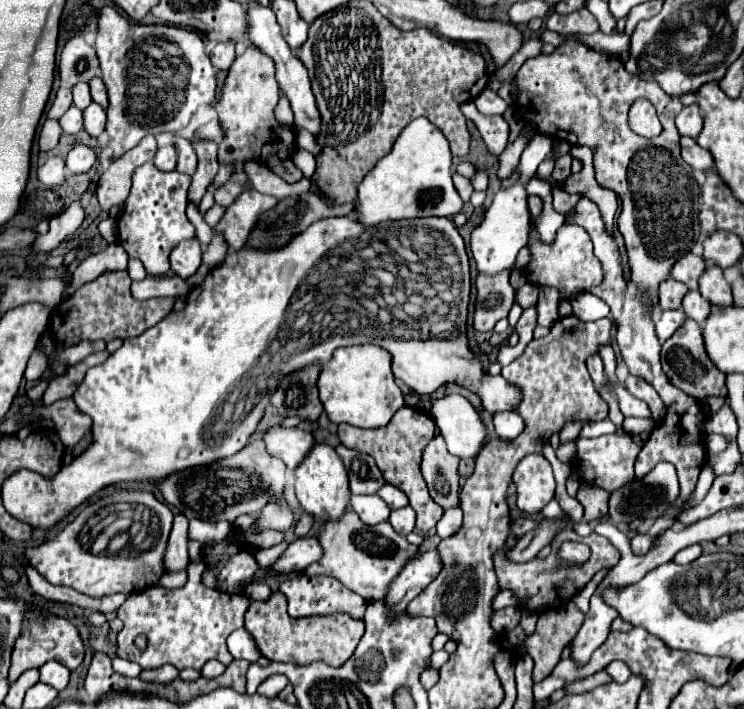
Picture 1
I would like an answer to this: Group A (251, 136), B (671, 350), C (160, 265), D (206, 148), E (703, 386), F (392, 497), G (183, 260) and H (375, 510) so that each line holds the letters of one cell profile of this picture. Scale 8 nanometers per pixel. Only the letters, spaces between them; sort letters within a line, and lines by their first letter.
A
B E
C
D
F
G
H

